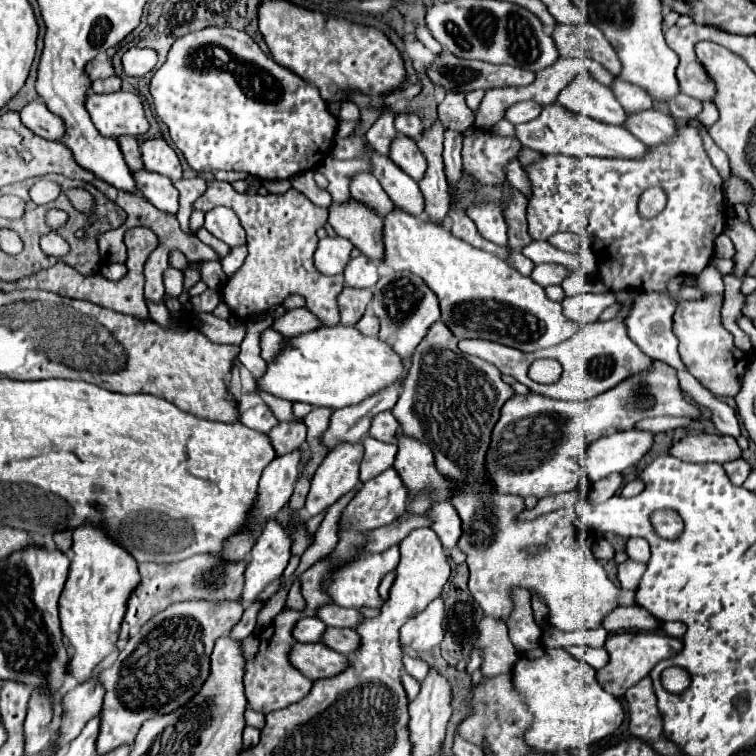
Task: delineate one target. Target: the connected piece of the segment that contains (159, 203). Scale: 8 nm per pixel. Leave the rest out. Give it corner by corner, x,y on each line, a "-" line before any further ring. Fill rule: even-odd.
146,168
132,172
132,178
136,180
136,190
156,208
168,214
178,212
178,190
170,178
160,176
158,172
146,172

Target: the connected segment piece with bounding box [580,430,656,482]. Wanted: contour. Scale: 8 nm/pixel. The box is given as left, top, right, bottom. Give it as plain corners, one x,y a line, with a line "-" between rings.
632,430
600,438
586,450
580,464
588,478
598,482
612,472
622,472
628,466
634,466
650,450
654,436
656,434
648,430

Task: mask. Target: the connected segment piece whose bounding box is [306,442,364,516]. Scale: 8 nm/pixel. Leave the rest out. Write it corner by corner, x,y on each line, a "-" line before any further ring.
340,444
318,466
312,486
306,498
306,510
310,516
330,508
340,496
358,484
360,462
364,456
364,444

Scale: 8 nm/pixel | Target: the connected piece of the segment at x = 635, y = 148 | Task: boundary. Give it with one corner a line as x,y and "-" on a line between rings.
558,102
542,106
542,112
538,118
518,124
516,126
518,140
538,150
540,154
566,154
566,156
608,156
608,158
642,158
648,152
648,146
642,144
636,136
630,136
630,132
624,126
612,126
612,124
600,124
598,120
590,120
588,116
566,112

